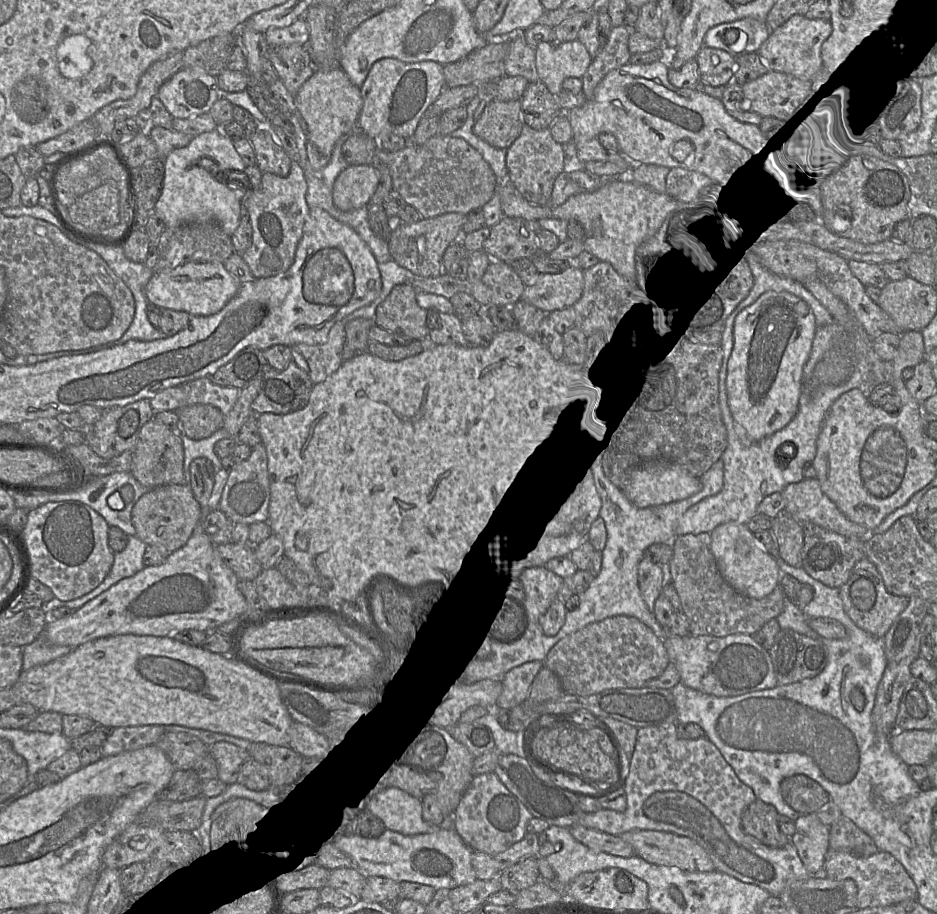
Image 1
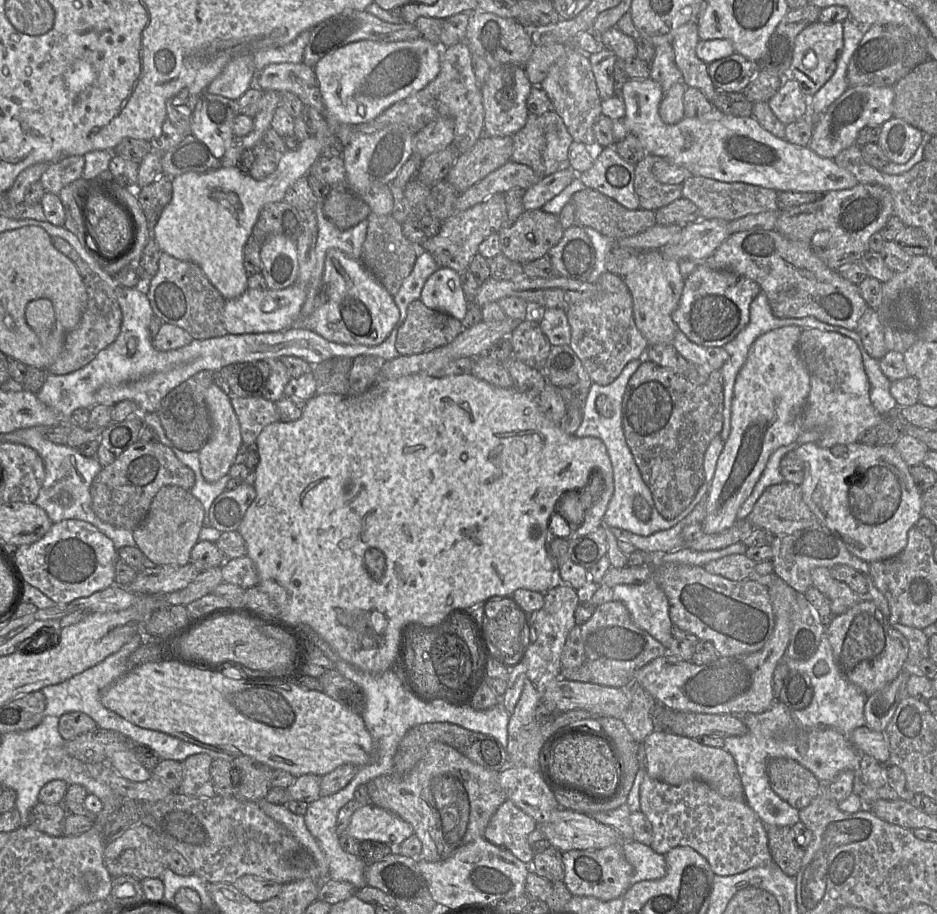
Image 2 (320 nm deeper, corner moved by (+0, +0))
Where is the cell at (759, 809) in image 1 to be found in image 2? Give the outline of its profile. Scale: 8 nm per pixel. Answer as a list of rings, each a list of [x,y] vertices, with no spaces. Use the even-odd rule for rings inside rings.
[[[767,826],[768,848],[773,861],[790,877],[796,877],[804,857],[790,827]]]

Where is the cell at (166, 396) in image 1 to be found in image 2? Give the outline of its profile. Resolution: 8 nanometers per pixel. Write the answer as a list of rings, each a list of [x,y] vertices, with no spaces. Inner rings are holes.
[[[231,398],[231,404],[240,423],[242,443],[250,445],[267,425],[280,421],[275,403],[265,398]]]

